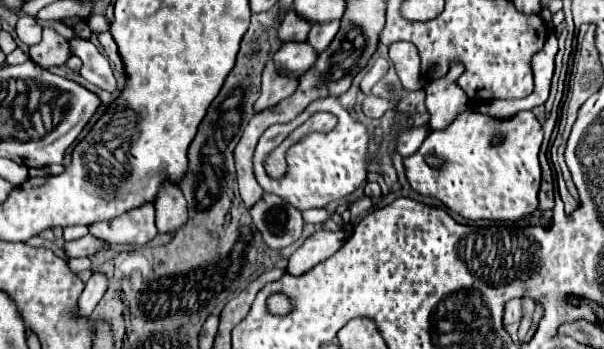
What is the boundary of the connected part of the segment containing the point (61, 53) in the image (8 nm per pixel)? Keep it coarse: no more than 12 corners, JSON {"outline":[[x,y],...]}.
{"outline":[[53,29],[31,45],[31,59],[43,67],[63,65],[69,41]]}

